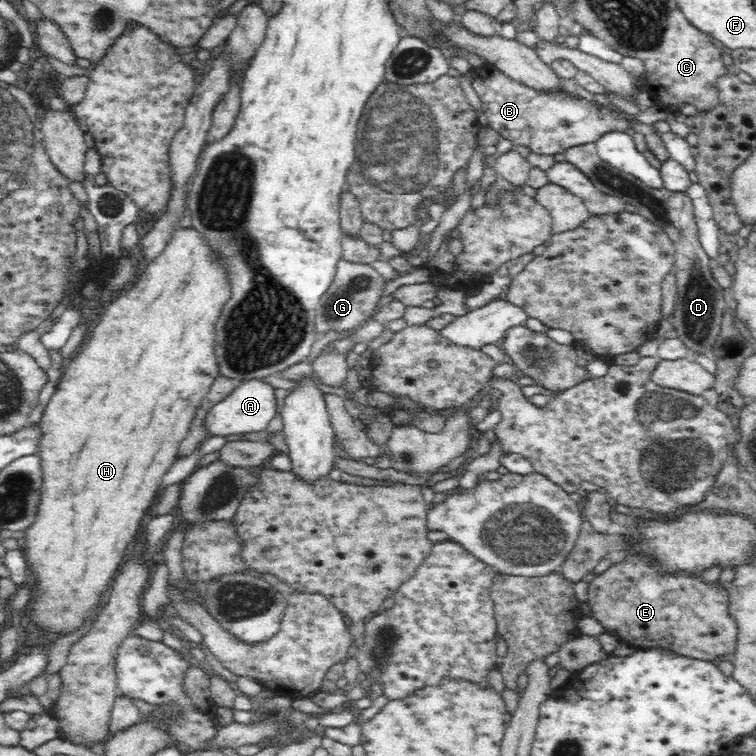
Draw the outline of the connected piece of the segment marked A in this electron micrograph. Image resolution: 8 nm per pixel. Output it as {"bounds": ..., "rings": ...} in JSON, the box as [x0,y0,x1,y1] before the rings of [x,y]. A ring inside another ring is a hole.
{"bounds":[206,379,278,437],"rings":[[[250,379],[241,381],[234,390],[221,400],[206,416],[208,437],[228,436],[228,434],[248,434],[268,428],[268,424],[278,416],[276,388],[264,380]]]}

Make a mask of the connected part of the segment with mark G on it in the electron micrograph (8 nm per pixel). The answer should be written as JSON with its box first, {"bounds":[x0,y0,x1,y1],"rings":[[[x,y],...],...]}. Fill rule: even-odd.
{"bounds":[316,256,386,335],"rings":[[[342,256],[338,259],[337,272],[329,290],[322,295],[316,308],[316,332],[323,335],[329,331],[349,331],[375,312],[386,282],[370,264],[351,262]]]}

